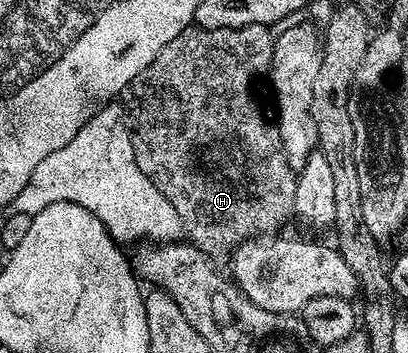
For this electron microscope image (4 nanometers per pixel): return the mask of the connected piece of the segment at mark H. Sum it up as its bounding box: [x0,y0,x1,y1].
[126,25,297,259]

